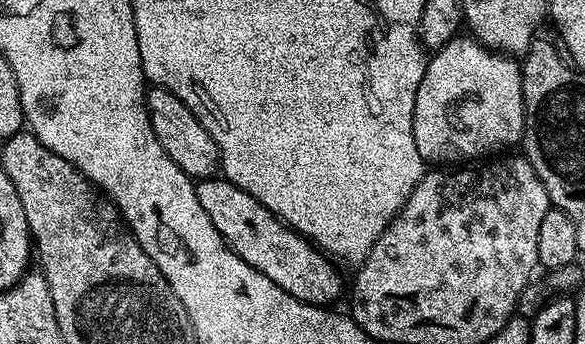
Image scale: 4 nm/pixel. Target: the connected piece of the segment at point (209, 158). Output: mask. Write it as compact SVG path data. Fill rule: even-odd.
M148 87L147 113L153 126L153 134L157 134L157 142L161 142L165 154L169 154L169 158L173 158L177 166L181 166L186 176L198 182L214 177L220 171L217 142L213 142L209 130L203 128L197 117L189 110L189 106L185 106L185 102L178 96L174 96L167 88Z

